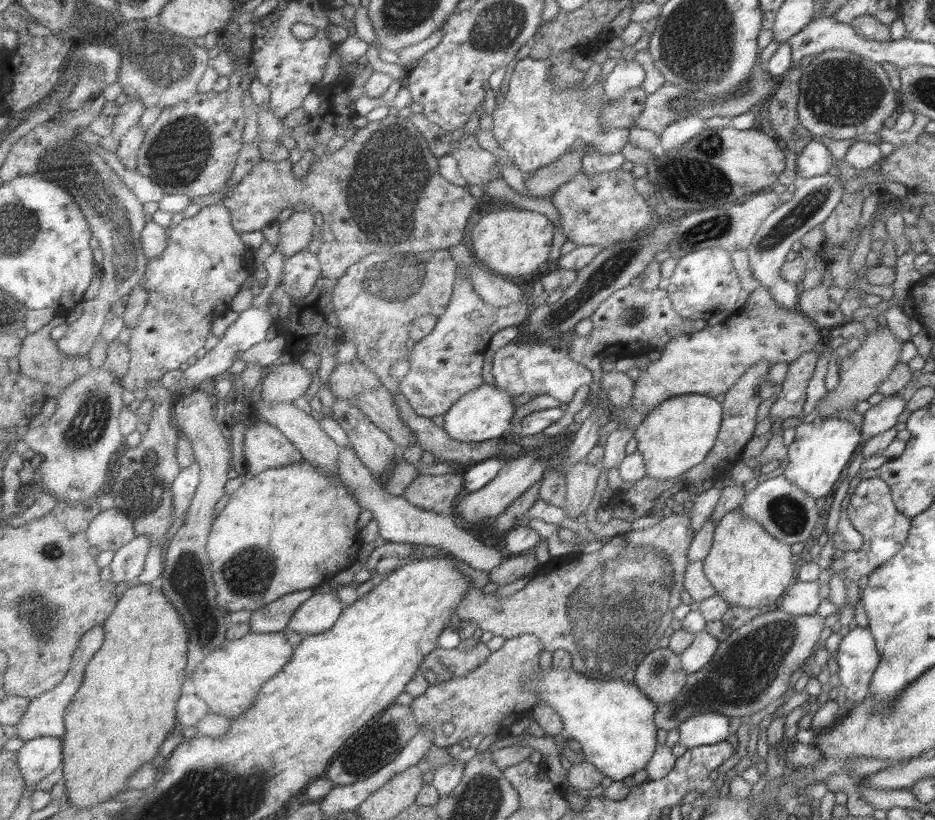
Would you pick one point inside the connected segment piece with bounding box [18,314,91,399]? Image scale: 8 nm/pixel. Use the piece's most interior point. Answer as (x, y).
(41, 358)

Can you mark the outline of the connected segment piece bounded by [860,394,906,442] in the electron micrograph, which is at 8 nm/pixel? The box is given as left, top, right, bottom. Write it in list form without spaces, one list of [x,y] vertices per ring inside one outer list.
[[[900,394],[883,397],[875,405],[869,406],[862,414],[861,440],[865,442],[893,428],[904,408],[906,408],[906,402],[901,399]]]

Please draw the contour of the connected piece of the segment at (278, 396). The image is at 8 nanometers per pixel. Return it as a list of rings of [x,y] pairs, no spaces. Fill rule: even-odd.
[[[295,359],[266,372],[262,383],[261,398],[269,403],[296,402],[313,384],[313,374]]]

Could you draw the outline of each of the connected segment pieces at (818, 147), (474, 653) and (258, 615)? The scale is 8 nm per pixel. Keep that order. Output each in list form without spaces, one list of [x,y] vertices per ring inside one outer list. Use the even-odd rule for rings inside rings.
[[[811,140],[795,160],[795,174],[799,181],[807,180],[829,173],[835,167],[834,163],[825,146]]]
[[[477,629],[474,635],[469,639],[464,640],[458,648],[437,648],[436,650],[433,650],[433,652],[425,657],[425,661],[420,667],[419,672],[429,680],[428,682],[430,685],[448,682],[447,680],[468,676],[471,672],[473,672],[473,670],[476,670],[479,666],[488,662],[491,654],[488,644],[481,642],[481,632]]]
[[[307,589],[282,596],[275,602],[254,611],[250,625],[253,633],[281,633],[293,619],[293,615],[313,595],[314,589]]]

